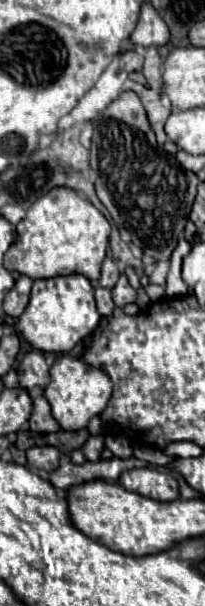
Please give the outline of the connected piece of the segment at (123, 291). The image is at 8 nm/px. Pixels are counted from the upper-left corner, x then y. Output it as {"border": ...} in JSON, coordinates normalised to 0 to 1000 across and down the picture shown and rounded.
{"border":[[[585,454],[566,474],[546,477],[546,493],[556,493],[556,500],[566,500],[576,507],[605,507],[605,503],[663,497],[663,477],[634,474],[615,454]]]}

